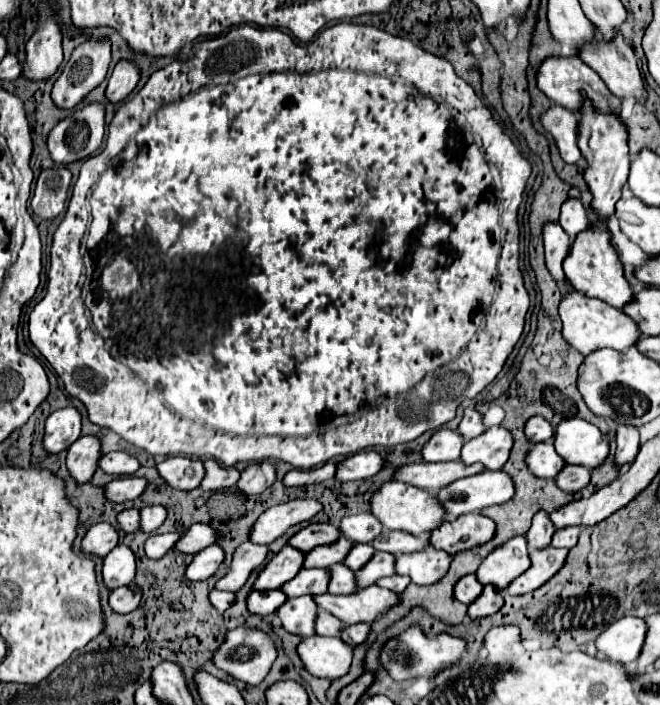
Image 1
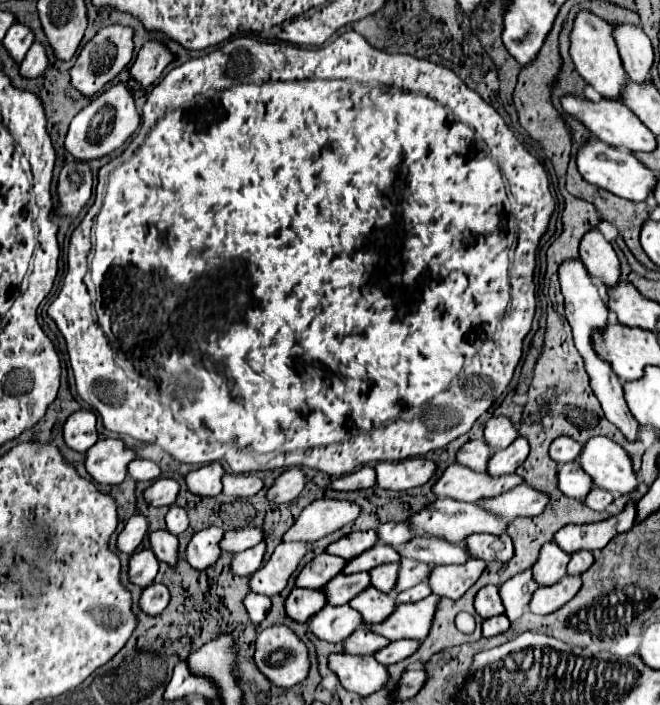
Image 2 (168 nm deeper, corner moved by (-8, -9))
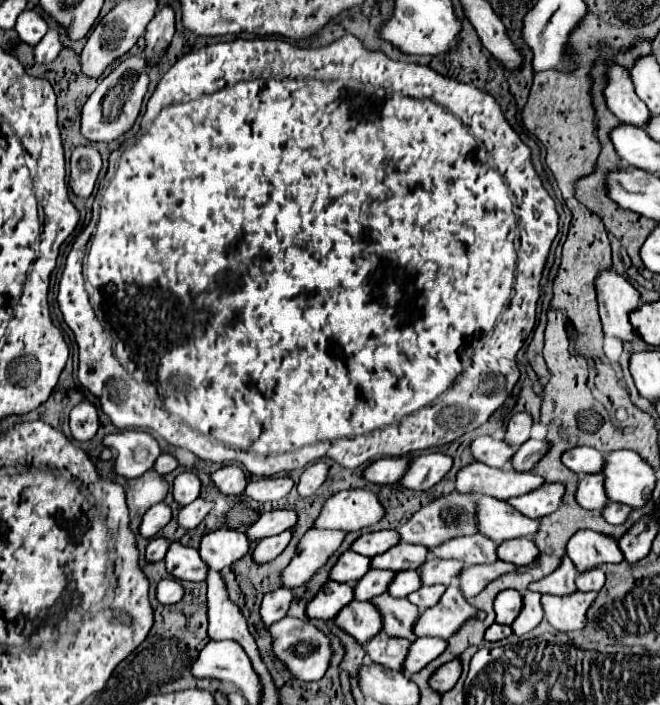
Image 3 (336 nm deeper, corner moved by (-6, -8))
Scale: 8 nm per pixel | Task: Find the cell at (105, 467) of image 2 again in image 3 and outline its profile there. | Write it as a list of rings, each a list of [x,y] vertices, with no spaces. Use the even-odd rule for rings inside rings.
[[[117,431],[107,435],[103,443],[113,451],[115,471],[123,477],[141,477],[161,455],[155,437],[145,431]]]

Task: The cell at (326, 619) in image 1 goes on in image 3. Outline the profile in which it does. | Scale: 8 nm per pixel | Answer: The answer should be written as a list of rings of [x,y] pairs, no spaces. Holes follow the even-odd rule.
[[[381,633],[381,635],[375,637],[375,641],[369,641],[369,643],[365,643],[363,647],[365,647],[367,655],[369,655],[375,663],[407,675],[405,669],[403,669],[403,661],[405,661],[405,657],[407,657],[407,653],[409,653],[409,645],[411,645],[411,643],[405,641],[405,639],[389,637],[389,635],[383,635],[383,633]]]

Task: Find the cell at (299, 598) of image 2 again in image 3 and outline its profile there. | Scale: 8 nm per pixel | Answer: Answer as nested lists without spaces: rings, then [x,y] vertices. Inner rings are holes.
[[[329,581],[325,587],[317,593],[313,601],[307,605],[307,615],[311,619],[333,619],[343,607],[347,607],[351,601],[355,601],[353,583],[337,583]]]

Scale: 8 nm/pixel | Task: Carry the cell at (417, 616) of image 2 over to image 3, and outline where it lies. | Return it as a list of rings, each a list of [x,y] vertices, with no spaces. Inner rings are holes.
[[[453,581],[445,595],[441,597],[441,601],[433,607],[421,613],[415,633],[419,633],[419,637],[429,635],[429,637],[453,637],[469,619],[485,619],[485,611],[477,609],[475,605],[467,603],[467,599],[463,597],[459,585],[459,581]]]

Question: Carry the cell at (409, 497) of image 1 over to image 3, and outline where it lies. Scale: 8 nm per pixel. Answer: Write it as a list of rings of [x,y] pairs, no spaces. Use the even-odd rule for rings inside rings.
[[[479,497],[479,531],[485,537],[493,537],[495,541],[509,541],[519,537],[533,537],[539,531],[539,521],[525,517],[515,507],[511,507],[503,499],[495,497]]]

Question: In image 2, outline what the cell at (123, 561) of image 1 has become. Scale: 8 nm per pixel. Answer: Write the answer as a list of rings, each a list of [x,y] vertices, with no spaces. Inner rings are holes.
[[[141,550],[141,552],[131,554],[127,576],[133,584],[145,588],[145,586],[153,584],[155,574],[157,574],[157,558],[151,550]]]

